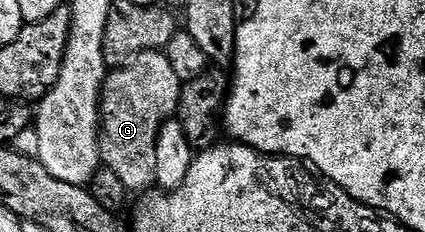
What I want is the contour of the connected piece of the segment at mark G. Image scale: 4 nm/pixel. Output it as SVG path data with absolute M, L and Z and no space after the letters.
M153 51L150 53L140 53L137 57L132 58L127 65L123 67L116 67L111 70L104 78L104 90L100 93L100 159L103 168L115 171L117 175L122 179L122 183L126 183L129 194L140 195L145 191L151 190L156 185L155 168L156 163L156 151L158 147L158 131L164 126L166 121L171 121L177 116L180 108L180 86L181 82L178 79L178 75L174 71L173 65L170 64L167 52Z

